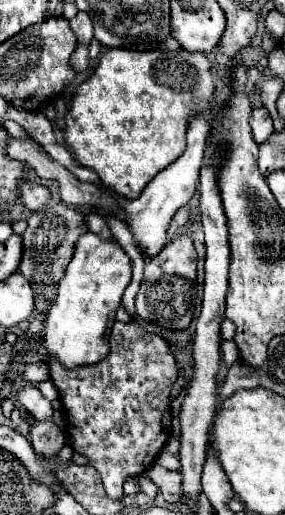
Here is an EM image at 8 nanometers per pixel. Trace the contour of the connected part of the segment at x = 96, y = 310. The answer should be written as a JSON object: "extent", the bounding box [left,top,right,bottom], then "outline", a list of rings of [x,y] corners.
{"extent":[44,232,132,368],"outline":[[[86,232],[78,244],[74,258],[70,260],[60,286],[54,306],[48,312],[44,330],[46,364],[58,360],[64,368],[90,366],[106,358],[110,352],[110,330],[120,308],[122,294],[132,278],[132,262],[118,242],[104,242],[100,236]]]}

